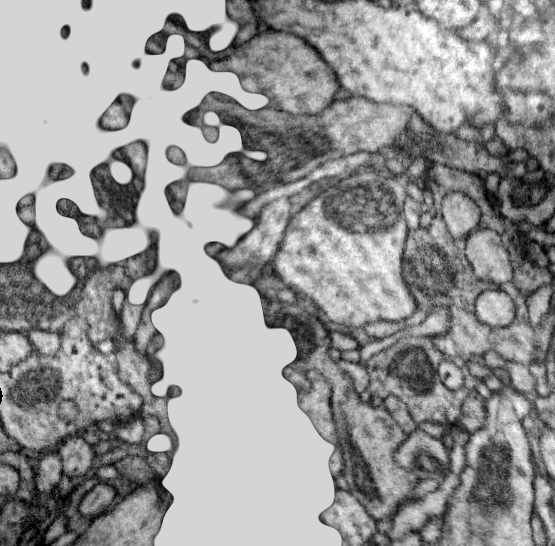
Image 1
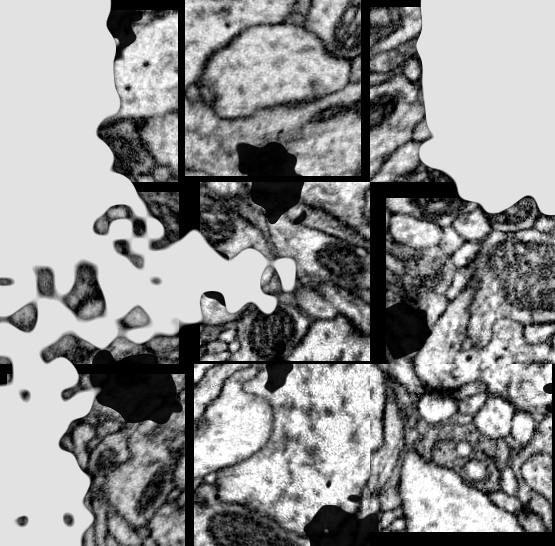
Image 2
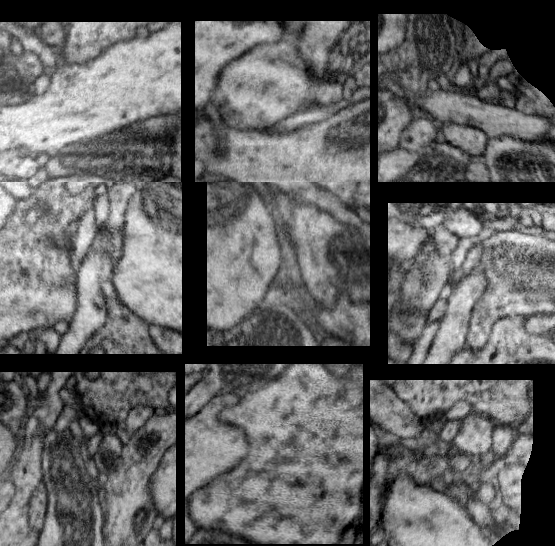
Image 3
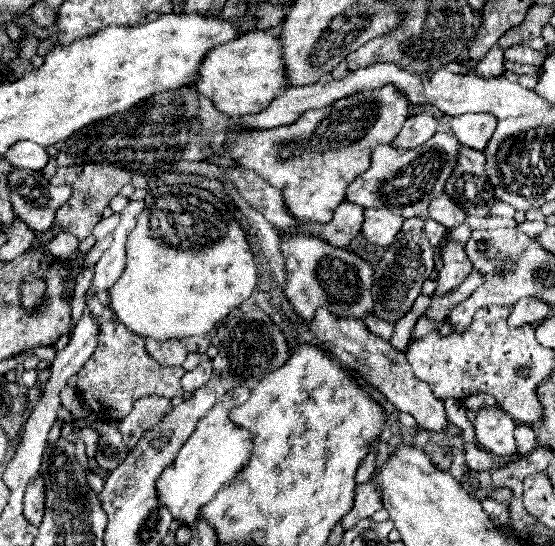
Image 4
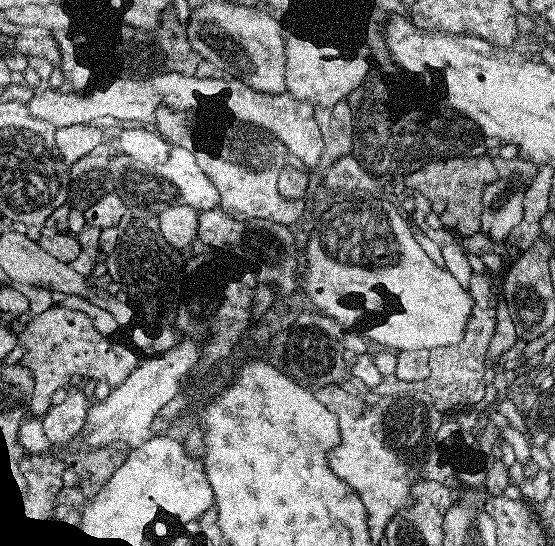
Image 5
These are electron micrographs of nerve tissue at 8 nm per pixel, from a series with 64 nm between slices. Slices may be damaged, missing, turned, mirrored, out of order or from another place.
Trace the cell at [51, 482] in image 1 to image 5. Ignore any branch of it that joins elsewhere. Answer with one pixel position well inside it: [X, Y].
[31, 435]

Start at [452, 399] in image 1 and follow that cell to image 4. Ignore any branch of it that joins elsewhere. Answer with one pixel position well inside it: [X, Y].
[119, 372]

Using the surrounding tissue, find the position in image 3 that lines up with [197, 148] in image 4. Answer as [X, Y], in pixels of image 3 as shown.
[205, 164]

